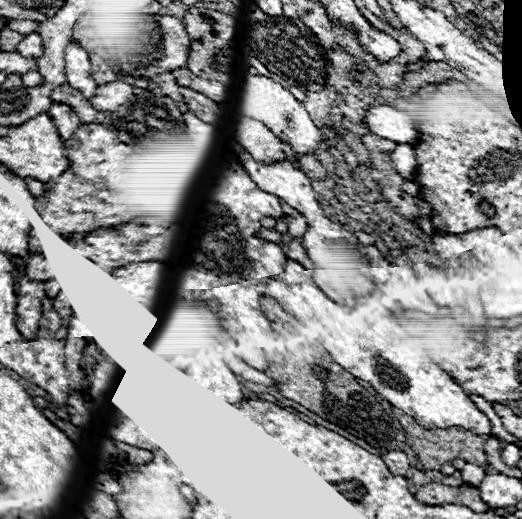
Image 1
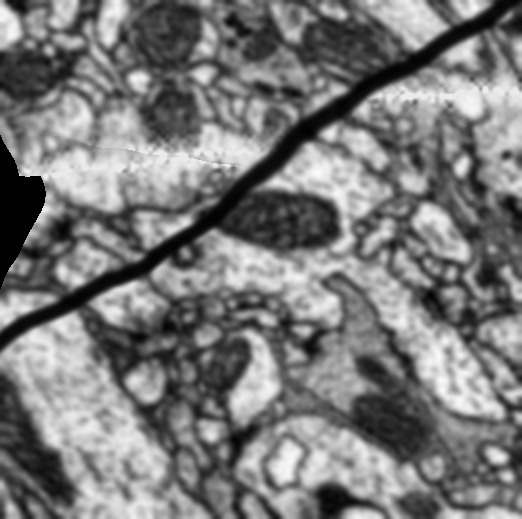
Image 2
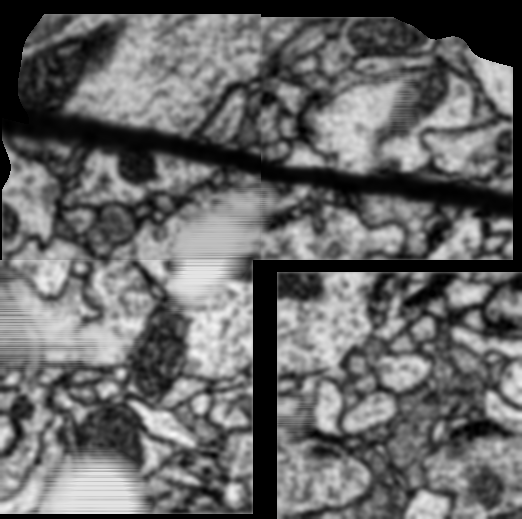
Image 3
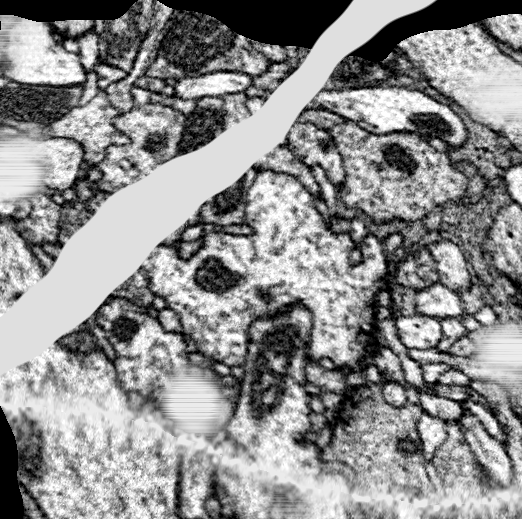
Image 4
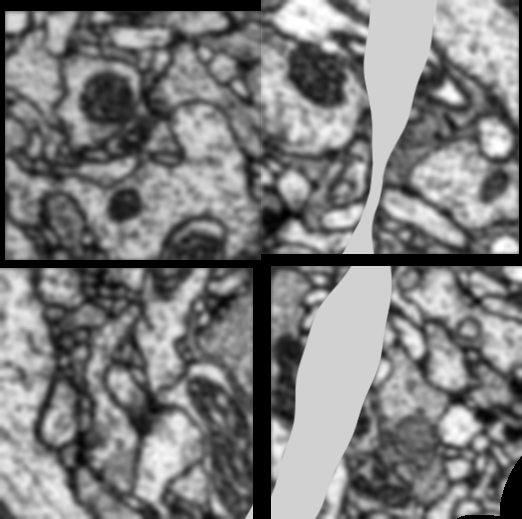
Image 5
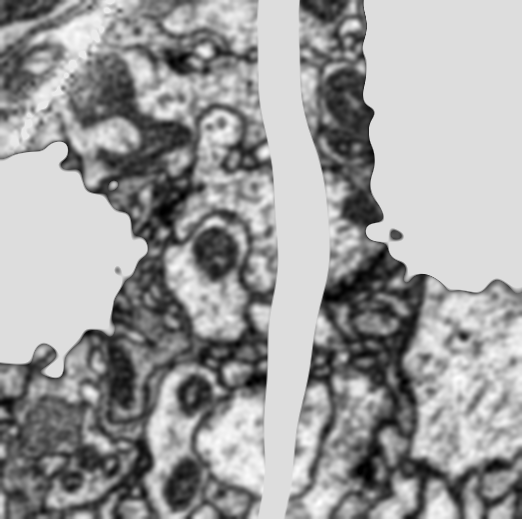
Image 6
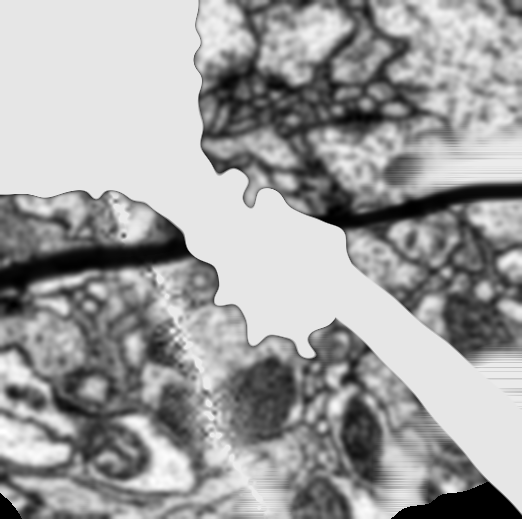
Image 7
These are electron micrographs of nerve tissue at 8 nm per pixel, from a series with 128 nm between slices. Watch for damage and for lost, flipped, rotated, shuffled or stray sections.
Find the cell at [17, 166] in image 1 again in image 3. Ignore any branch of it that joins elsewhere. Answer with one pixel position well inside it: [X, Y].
[59, 319]

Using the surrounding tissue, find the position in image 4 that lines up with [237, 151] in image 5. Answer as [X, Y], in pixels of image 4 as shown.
[310, 219]

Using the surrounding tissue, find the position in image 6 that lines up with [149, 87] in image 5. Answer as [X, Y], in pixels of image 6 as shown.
[312, 90]

